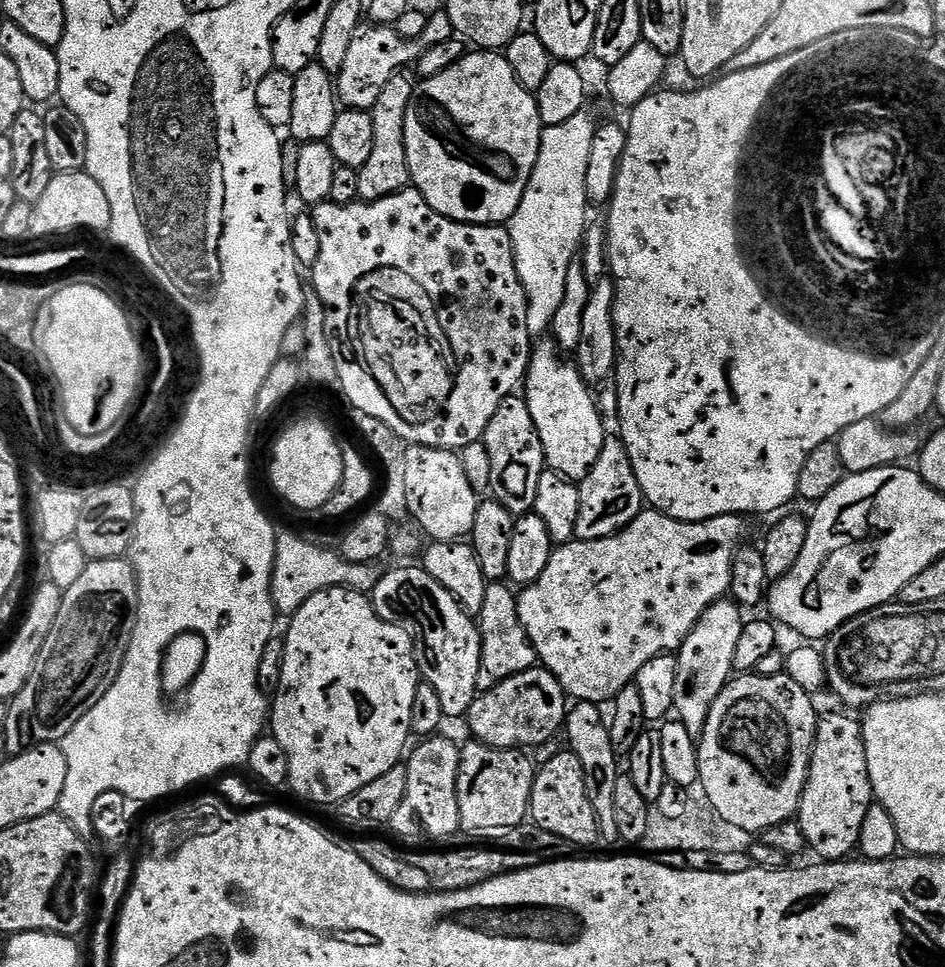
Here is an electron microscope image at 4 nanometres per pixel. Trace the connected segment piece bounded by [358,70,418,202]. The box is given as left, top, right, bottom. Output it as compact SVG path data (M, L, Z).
M405 70L394 74L385 89L378 96L378 102L370 110L374 122L374 151L370 154L366 166L362 166L358 178L358 194L360 200L371 202L393 196L409 187L412 175L406 154L406 112L416 93L417 77L411 71Z

